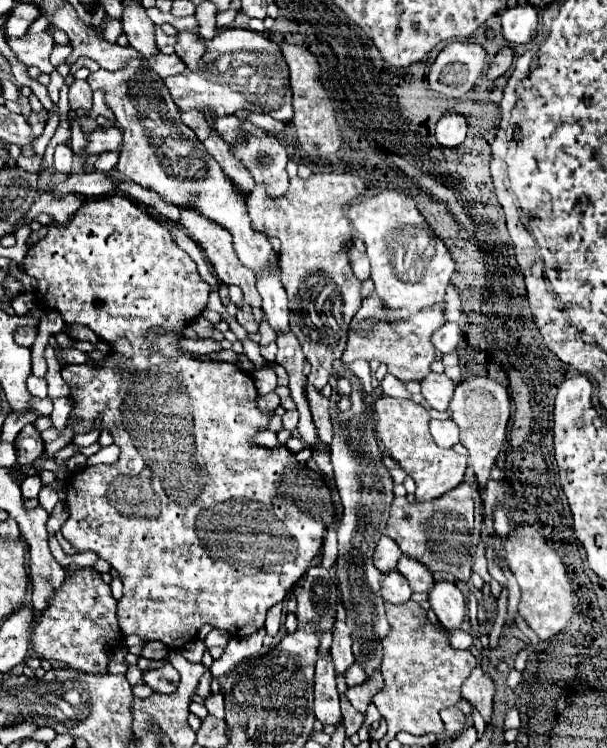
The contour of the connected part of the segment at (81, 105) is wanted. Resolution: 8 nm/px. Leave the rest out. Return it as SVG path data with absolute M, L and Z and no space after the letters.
M74 81L70 85L70 111L82 109L86 115L92 111L92 89L88 81Z

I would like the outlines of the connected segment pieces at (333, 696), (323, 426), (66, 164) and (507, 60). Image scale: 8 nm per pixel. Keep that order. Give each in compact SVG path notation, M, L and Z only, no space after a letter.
M318 657L316 661L316 679L314 679L314 713L322 725L338 725L342 721L340 715L340 697L336 689L336 671L330 657Z
M306 385L306 399L308 399L310 411L312 411L312 421L318 431L320 441L330 443L332 441L332 423L330 423L328 399L316 387L310 387L310 385Z
M58 145L56 153L54 153L54 167L60 173L70 173L72 171L72 163L74 163L74 153L68 145Z
M504 47L504 49L494 57L494 61L490 63L490 69L488 69L488 73L486 73L488 79L496 79L496 77L504 75L504 73L510 69L512 59L514 59L514 49L512 49L512 47Z

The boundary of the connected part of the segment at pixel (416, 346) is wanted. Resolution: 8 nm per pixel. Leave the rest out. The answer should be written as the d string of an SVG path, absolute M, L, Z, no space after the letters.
M376 293L366 297L362 301L360 311L354 315L348 331L348 345L342 355L344 363L352 363L356 359L378 359L380 363L386 363L388 373L402 381L422 381L430 373L430 365L436 361L434 345L430 343L430 335L444 325L444 309L440 311L420 311L420 315L412 315L410 319L402 323L388 323L384 317L388 313L388 307L378 299Z

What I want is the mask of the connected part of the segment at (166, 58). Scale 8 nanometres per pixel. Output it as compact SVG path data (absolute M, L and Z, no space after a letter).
M176 53L172 55L158 55L154 61L144 61L150 69L158 71L158 75L164 79L164 77L170 77L170 75L178 75L182 69L186 69L186 65L182 63L182 59L178 59Z

